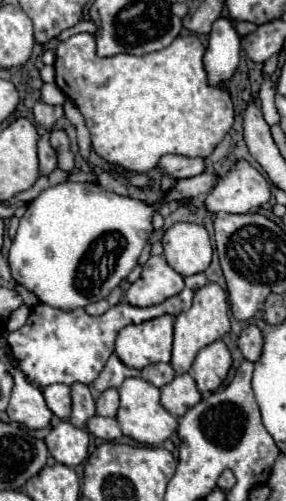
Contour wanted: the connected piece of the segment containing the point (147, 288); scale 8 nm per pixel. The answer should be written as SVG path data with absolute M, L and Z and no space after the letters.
M151 255L149 261L143 265L141 277L127 289L125 299L129 305L135 307L151 307L177 295L181 289L183 277L173 271L161 255Z

